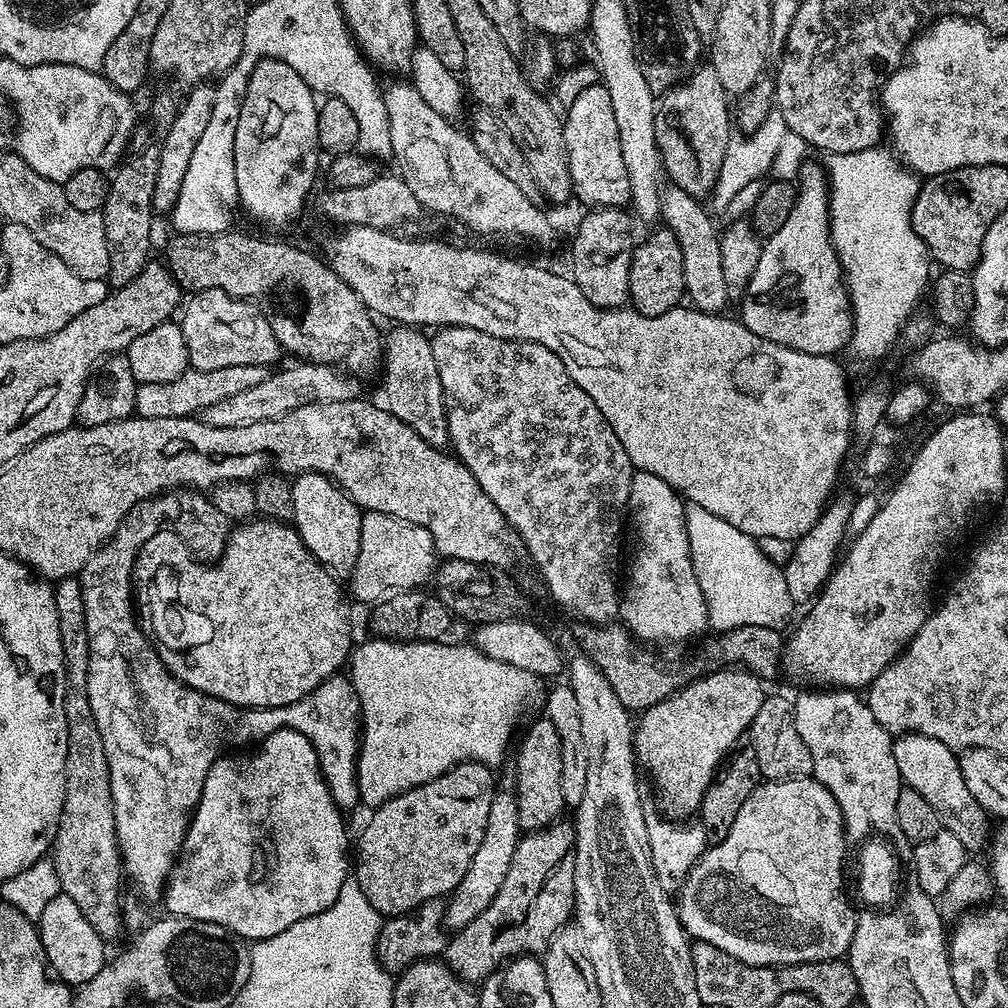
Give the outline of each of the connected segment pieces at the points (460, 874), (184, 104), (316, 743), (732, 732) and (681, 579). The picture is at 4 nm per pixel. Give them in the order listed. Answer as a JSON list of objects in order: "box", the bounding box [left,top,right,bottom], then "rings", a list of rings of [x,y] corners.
[{"box":[354,764,498,917],"rings":[[[453,764],[450,771],[409,792],[385,800],[371,813],[368,825],[360,832],[360,841],[354,844],[354,878],[362,894],[370,898],[370,906],[374,906],[381,917],[402,916],[422,902],[447,897],[458,882],[462,882],[474,858],[474,850],[478,850],[478,842],[482,842],[492,793],[498,788],[494,776],[492,780],[492,772],[493,769],[486,764]]]},{"box":[152,82,216,213],"rings":[[[196,82],[191,85],[185,100],[179,101],[176,116],[173,120],[167,121],[168,133],[164,141],[158,144],[160,149],[160,161],[158,162],[158,179],[154,182],[154,202],[152,203],[153,213],[171,213],[173,206],[178,202],[178,194],[184,185],[186,170],[190,166],[190,158],[194,158],[194,146],[198,146],[198,138],[210,126],[210,114],[216,109],[216,89],[211,83]]]},{"box":[78,490,362,901],"rings":[[[169,490],[159,498],[144,500],[130,509],[112,539],[99,548],[78,573],[82,586],[82,606],[86,614],[86,634],[90,640],[90,710],[94,710],[98,734],[102,734],[102,746],[106,750],[116,823],[116,845],[120,848],[122,868],[127,879],[128,876],[132,879],[133,886],[141,892],[139,895],[145,901],[159,901],[163,897],[166,881],[180,855],[188,824],[192,821],[192,814],[200,801],[206,774],[212,763],[220,759],[227,749],[224,747],[238,743],[243,736],[252,740],[251,742],[259,742],[280,728],[293,728],[306,734],[318,754],[320,769],[336,805],[341,810],[348,810],[360,804],[356,761],[362,739],[362,721],[358,694],[347,675],[337,674],[323,680],[309,696],[290,706],[237,708],[234,704],[186,687],[166,670],[166,666],[160,661],[159,651],[138,627],[132,594],[132,567],[140,547],[151,536],[157,536],[165,530],[177,532],[201,561],[215,562],[224,553],[230,522],[213,506],[211,499],[203,491]]]},{"box":[634,666,766,818],"rings":[[[725,666],[719,670],[709,671],[707,674],[700,674],[695,677],[691,682],[684,685],[683,688],[675,691],[672,695],[667,696],[662,702],[658,702],[654,706],[647,708],[645,712],[639,713],[638,719],[634,724],[634,743],[636,745],[636,759],[639,767],[644,768],[652,775],[652,780],[656,783],[656,792],[660,795],[659,807],[663,809],[669,817],[672,818],[688,818],[691,814],[699,813],[700,803],[702,798],[706,794],[706,790],[710,786],[710,782],[716,777],[716,769],[724,763],[726,757],[741,743],[740,735],[747,733],[751,729],[754,722],[754,714],[758,714],[758,706],[762,706],[764,697],[766,695],[765,681],[759,676],[755,676],[752,672],[749,672],[747,668],[743,666]]]},{"box":[620,471,710,642],"rings":[[[633,471],[632,485],[630,486],[630,498],[628,499],[628,508],[636,515],[636,553],[632,556],[632,565],[627,565],[626,579],[622,584],[622,603],[620,605],[620,616],[629,632],[641,642],[652,642],[648,640],[688,640],[691,636],[703,637],[704,631],[710,628],[710,605],[708,599],[702,594],[702,586],[698,586],[698,578],[694,574],[694,566],[692,565],[692,555],[690,554],[690,542],[686,534],[686,518],[684,510],[686,504],[679,492],[674,491],[670,486],[670,482],[666,482],[662,478],[658,478],[658,474],[650,474],[649,472]]]}]

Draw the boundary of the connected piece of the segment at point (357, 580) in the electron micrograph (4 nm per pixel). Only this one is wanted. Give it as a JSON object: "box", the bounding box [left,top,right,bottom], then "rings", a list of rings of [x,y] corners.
{"box":[350,512,438,606],"rings":[[[364,512],[362,515],[362,542],[358,546],[358,562],[354,562],[354,570],[350,574],[350,580],[352,580],[352,592],[350,588],[350,596],[353,601],[356,600],[360,604],[368,604],[367,606],[375,606],[381,601],[391,598],[396,592],[408,592],[412,589],[423,589],[424,583],[431,581],[437,573],[438,567],[438,553],[436,550],[436,543],[434,538],[430,534],[430,530],[418,527],[417,524],[411,524],[406,522],[402,518],[394,518],[390,514],[382,514],[381,512]]]}

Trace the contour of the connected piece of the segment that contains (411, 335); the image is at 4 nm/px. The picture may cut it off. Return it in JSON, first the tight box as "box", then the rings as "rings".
{"box":[382,326,449,449],"rings":[[[396,326],[383,341],[382,372],[384,370],[384,396],[388,411],[406,422],[426,442],[443,449],[449,443],[448,411],[444,405],[442,382],[434,362],[432,341],[416,326]]]}

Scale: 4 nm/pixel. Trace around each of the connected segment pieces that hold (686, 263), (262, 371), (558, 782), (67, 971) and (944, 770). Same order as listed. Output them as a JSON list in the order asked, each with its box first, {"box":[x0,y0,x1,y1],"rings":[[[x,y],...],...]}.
[{"box":[660,183,730,313],"rings":[[[669,183],[660,194],[660,216],[663,223],[678,238],[682,246],[682,274],[687,299],[701,312],[723,313],[728,304],[730,289],[722,274],[721,233],[712,225],[713,217],[697,197],[682,190],[678,185]]]},{"box":[135,364,270,418],"rings":[[[262,364],[246,366],[222,366],[218,370],[198,372],[189,370],[172,382],[157,384],[141,384],[136,390],[135,415],[142,418],[178,418],[179,416],[195,417],[203,413],[205,408],[214,406],[214,402],[222,402],[222,398],[230,398],[233,394],[242,394],[242,390],[250,390],[250,386],[258,386],[270,374]]]},{"box":[516,718,566,833],"rings":[[[539,718],[528,728],[528,733],[520,740],[520,750],[516,754],[516,797],[518,798],[518,822],[525,833],[545,828],[561,819],[566,805],[562,798],[562,746],[558,742],[558,730],[554,730],[554,722],[547,718]]]},{"box":[38,895,106,986],"rings":[[[58,895],[42,910],[38,921],[40,945],[44,947],[44,959],[51,971],[69,986],[79,986],[90,982],[106,962],[104,948],[106,941],[86,922],[78,910],[78,902],[66,895]]]},{"box":[892,732,990,854],"rings":[[[909,732],[900,734],[892,741],[894,762],[898,762],[900,779],[907,787],[918,790],[930,806],[938,814],[943,831],[955,834],[966,846],[969,853],[976,854],[988,844],[988,820],[990,814],[978,804],[978,798],[970,794],[966,786],[966,778],[962,778],[959,755],[950,746],[938,742],[938,738],[930,738],[926,734]]]}]

